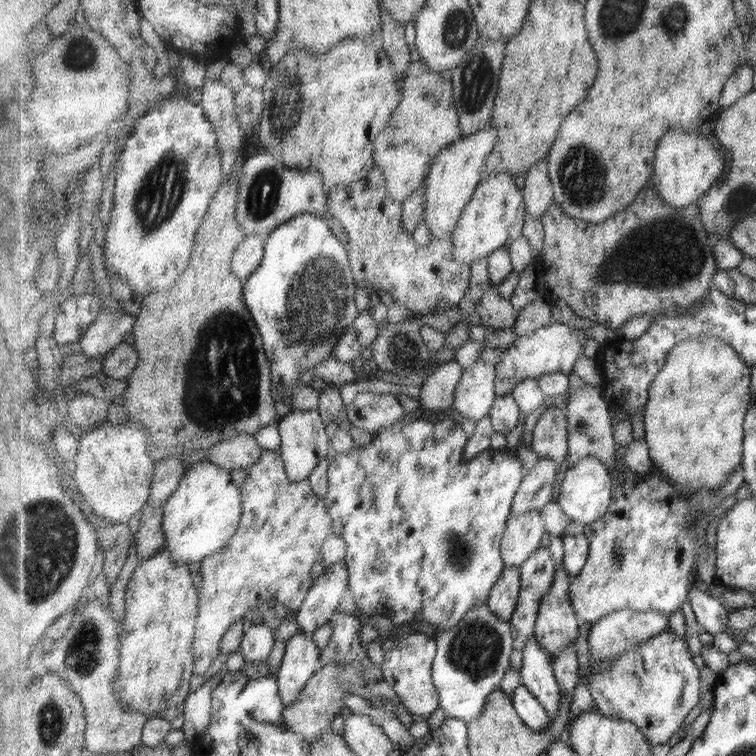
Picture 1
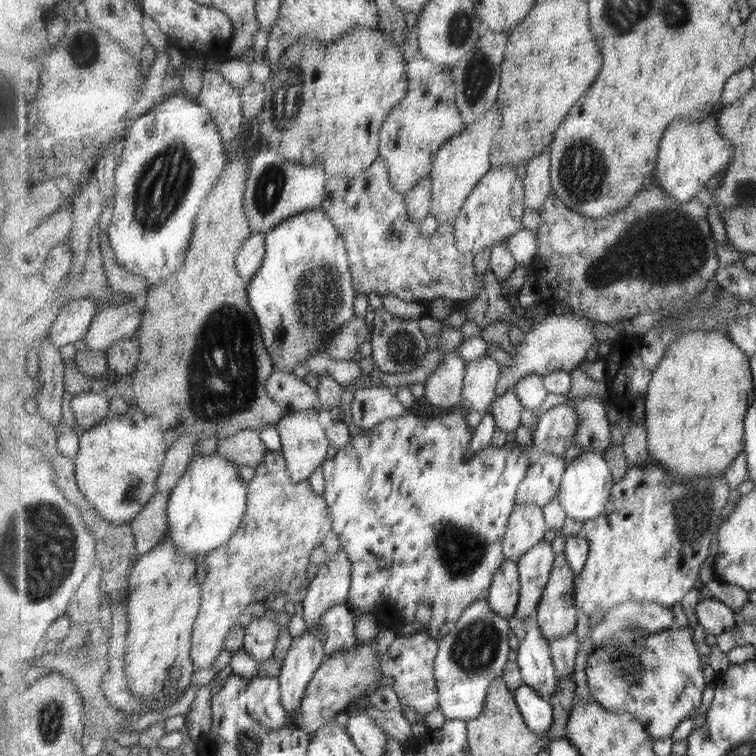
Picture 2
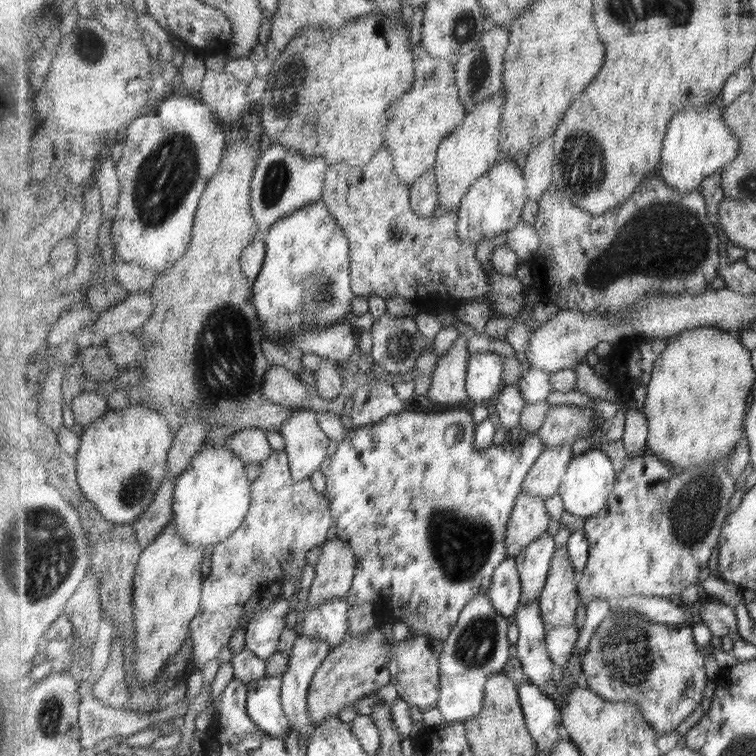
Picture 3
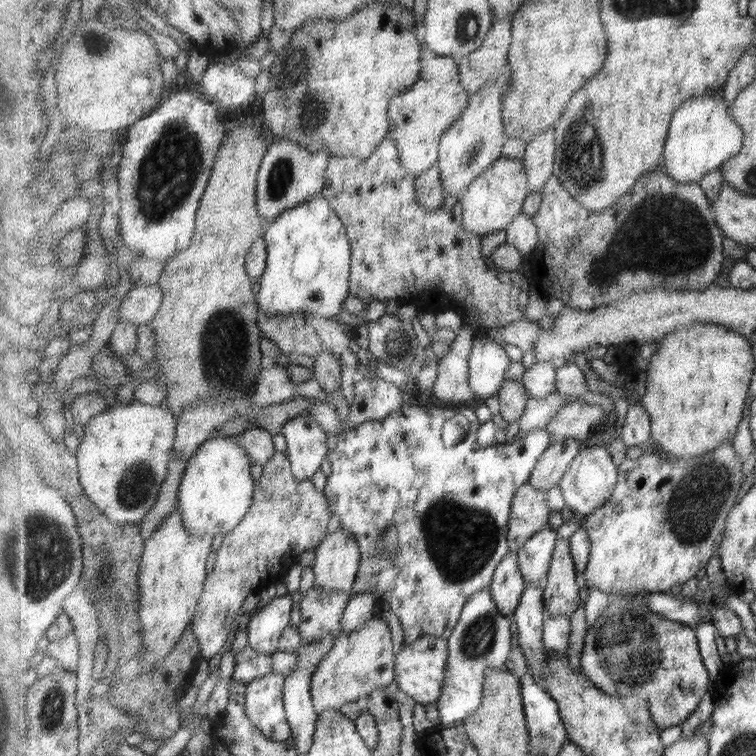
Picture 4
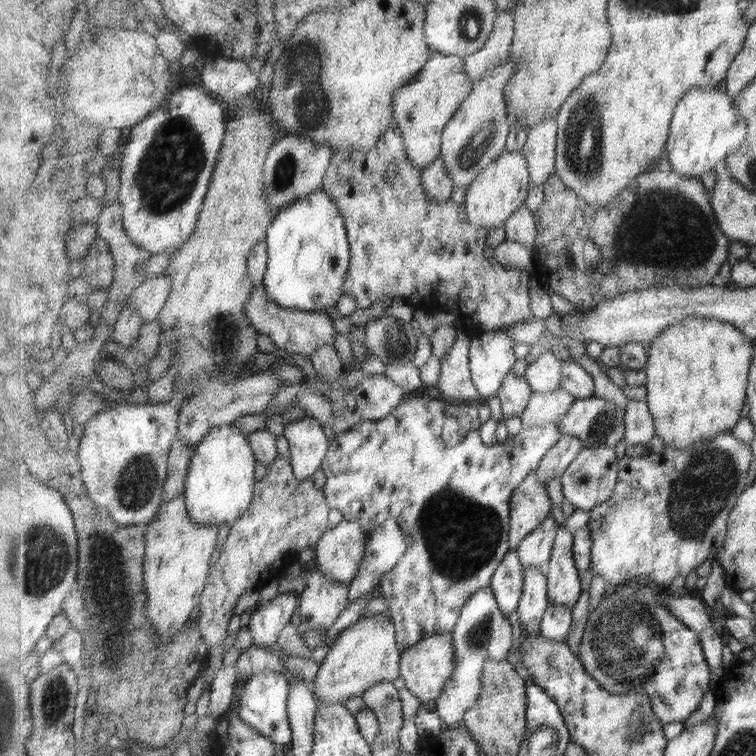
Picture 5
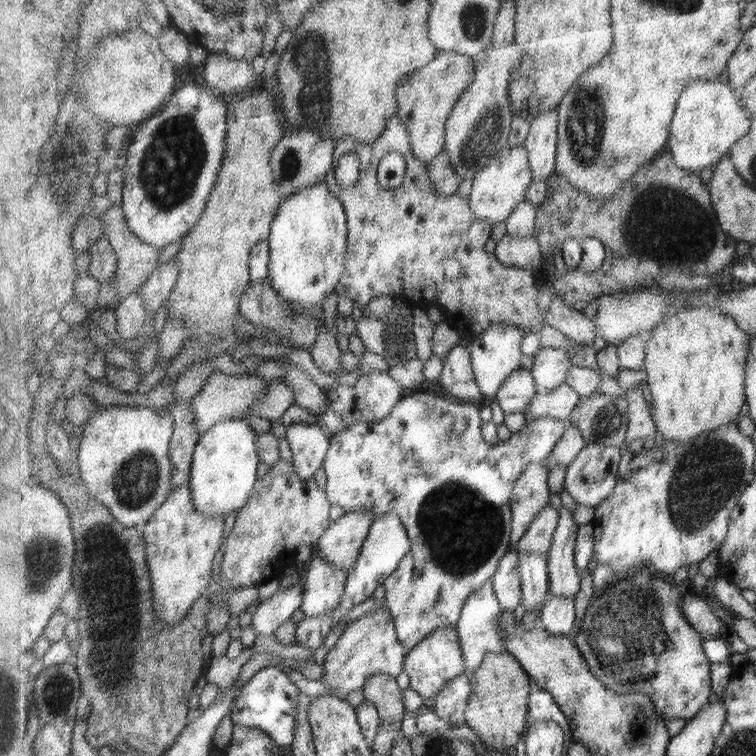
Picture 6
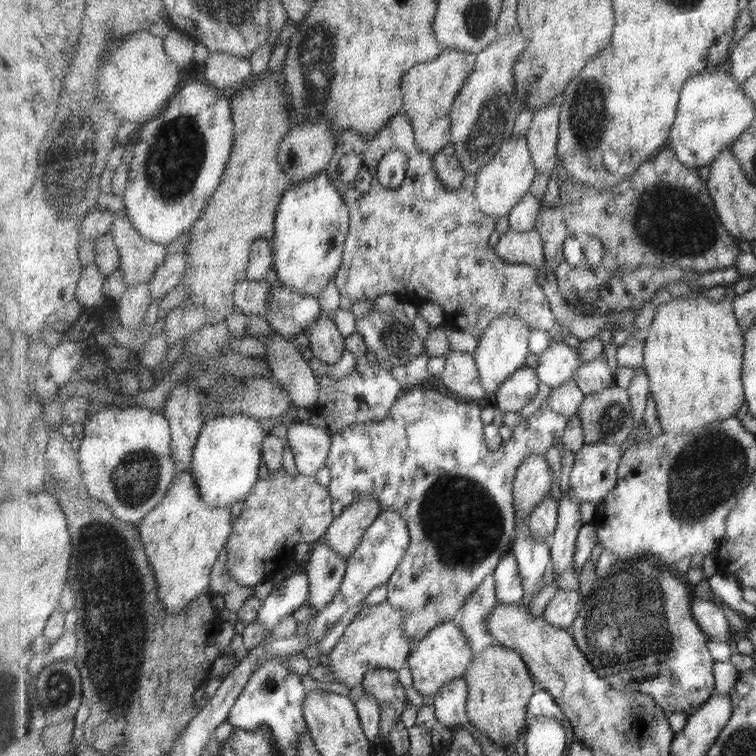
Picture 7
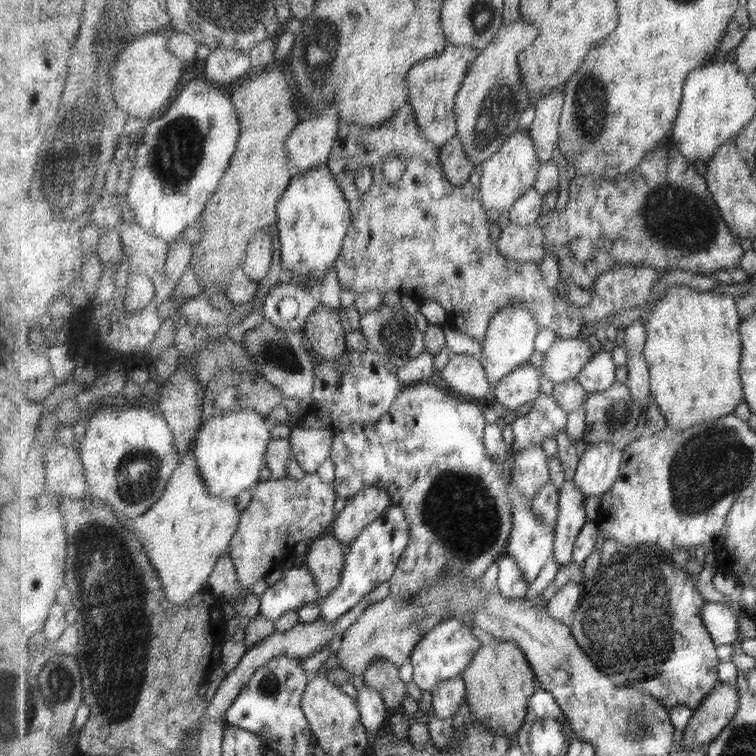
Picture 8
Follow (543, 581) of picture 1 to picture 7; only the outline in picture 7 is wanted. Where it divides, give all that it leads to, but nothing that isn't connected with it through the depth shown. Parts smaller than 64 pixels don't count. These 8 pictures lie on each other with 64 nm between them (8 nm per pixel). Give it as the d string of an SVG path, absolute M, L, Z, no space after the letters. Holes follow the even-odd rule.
M548 496L540 504L536 506L536 510L532 512L528 522L530 523L530 531L533 533L533 539L539 541L551 542L552 535L556 532L559 523L559 502L555 498Z

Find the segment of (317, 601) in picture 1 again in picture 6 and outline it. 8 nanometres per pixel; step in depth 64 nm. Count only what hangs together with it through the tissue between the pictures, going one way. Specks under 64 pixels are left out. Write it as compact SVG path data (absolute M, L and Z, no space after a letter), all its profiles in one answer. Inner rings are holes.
M364 508L359 512L344 514L339 519L331 522L320 543L314 547L319 550L336 568L352 572L363 544L369 535L372 522L375 520L372 512Z

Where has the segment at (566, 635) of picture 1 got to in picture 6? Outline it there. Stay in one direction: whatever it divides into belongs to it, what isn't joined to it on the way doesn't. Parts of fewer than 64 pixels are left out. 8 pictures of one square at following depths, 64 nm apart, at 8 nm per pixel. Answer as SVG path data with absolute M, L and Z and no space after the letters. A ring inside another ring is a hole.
M562 507L559 526L555 532L551 551L548 554L548 571L550 576L550 596L574 598L582 587L582 574L576 565L576 540L580 527L575 522L574 511Z

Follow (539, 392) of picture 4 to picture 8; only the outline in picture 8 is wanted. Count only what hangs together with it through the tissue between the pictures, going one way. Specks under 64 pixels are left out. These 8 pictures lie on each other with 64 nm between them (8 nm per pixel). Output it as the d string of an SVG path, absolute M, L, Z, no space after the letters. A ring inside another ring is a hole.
M588 335L577 338L556 338L544 354L542 376L549 378L553 385L577 378L583 367L596 352L588 343Z

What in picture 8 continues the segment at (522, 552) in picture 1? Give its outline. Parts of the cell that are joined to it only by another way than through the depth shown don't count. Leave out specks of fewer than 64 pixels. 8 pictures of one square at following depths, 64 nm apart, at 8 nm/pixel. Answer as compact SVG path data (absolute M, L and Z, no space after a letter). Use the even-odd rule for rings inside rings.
M531 445L519 452L513 465L512 477L518 490L532 502L536 494L540 492L540 488L548 484L549 474L551 474L549 457L541 445Z

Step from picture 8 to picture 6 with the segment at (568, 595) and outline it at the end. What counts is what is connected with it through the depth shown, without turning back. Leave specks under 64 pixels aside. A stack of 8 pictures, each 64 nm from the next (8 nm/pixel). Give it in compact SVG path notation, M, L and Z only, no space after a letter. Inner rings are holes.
M552 596L540 611L540 620L547 632L569 635L575 626L575 599L566 596Z

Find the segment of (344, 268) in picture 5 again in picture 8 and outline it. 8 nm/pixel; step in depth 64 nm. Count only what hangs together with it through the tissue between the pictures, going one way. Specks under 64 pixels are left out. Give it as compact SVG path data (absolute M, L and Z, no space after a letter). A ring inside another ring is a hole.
M323 164L297 174L292 178L288 190L281 197L276 208L278 214L278 252L277 260L287 272L288 278L300 278L300 276L325 276L333 266L336 266L341 251L344 250L344 242L352 226L352 206L349 205L345 193L333 176L327 164Z

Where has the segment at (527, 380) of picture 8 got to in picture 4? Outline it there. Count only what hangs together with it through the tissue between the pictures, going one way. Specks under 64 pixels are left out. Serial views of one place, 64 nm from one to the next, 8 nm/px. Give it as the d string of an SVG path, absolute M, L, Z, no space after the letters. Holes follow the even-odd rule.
M507 379L504 382L504 387L498 392L498 398L500 400L498 419L506 424L511 422L519 423L531 395L529 395L522 382Z

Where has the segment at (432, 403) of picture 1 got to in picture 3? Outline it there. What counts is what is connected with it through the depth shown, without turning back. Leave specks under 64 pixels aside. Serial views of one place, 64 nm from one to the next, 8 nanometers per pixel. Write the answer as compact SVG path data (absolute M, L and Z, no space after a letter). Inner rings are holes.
M461 333L453 348L438 357L427 392L431 401L452 407L465 406L469 401L466 376L471 355L467 350L467 337L468 334Z

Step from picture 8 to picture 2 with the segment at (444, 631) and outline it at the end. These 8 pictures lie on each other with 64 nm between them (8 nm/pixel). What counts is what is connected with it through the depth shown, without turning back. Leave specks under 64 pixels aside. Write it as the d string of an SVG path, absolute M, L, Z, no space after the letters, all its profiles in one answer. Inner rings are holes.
M421 631L396 636L383 654L381 669L385 677L385 686L392 687L397 692L403 706L414 708L421 714L440 708L440 693L434 675L436 656L439 651L439 641L432 638L429 633Z

